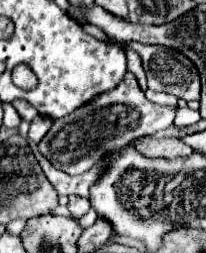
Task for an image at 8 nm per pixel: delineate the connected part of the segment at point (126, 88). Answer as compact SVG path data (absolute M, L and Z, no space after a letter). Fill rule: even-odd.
M126 72L124 80L114 90L96 96L92 102L80 106L72 114L54 120L52 128L40 140L38 148L58 170L66 174L82 174L90 170L100 158L104 158L104 152L112 150L114 146L126 146L138 136L166 130L174 122L174 118L176 106L160 106L148 102L136 78Z

